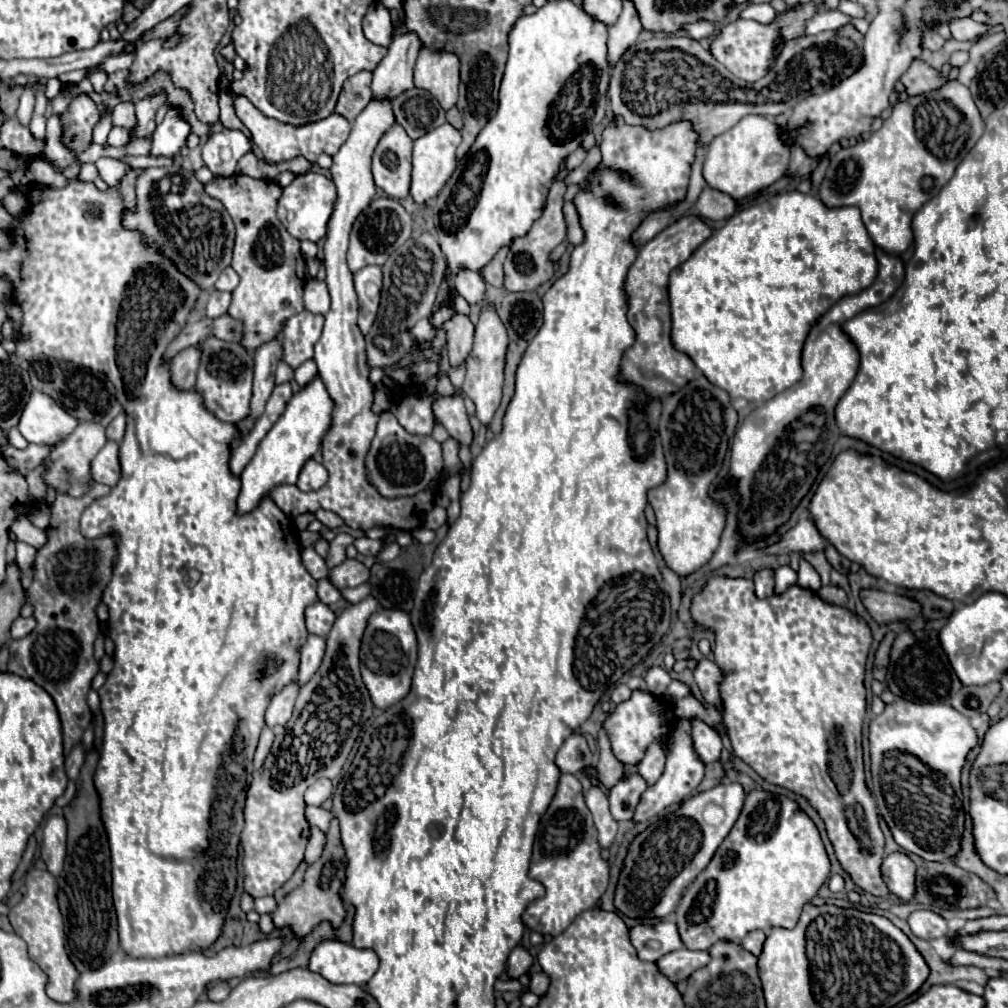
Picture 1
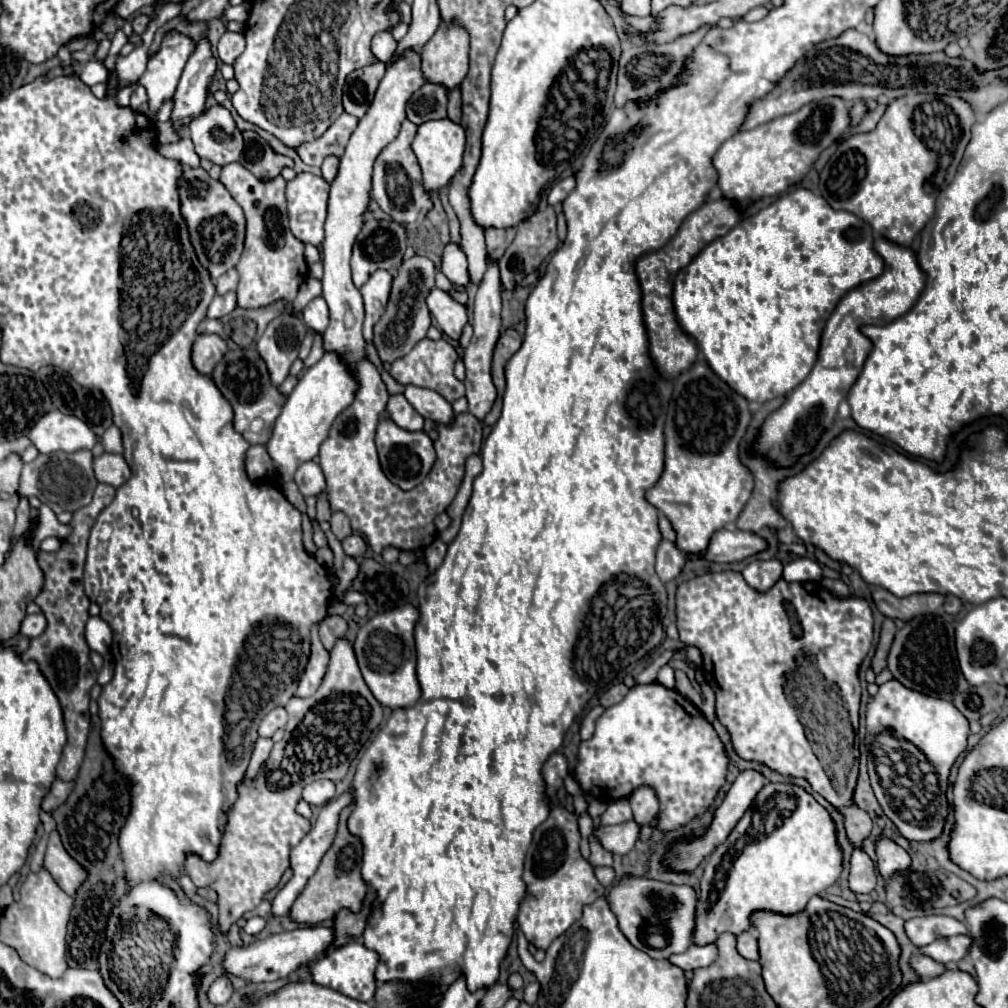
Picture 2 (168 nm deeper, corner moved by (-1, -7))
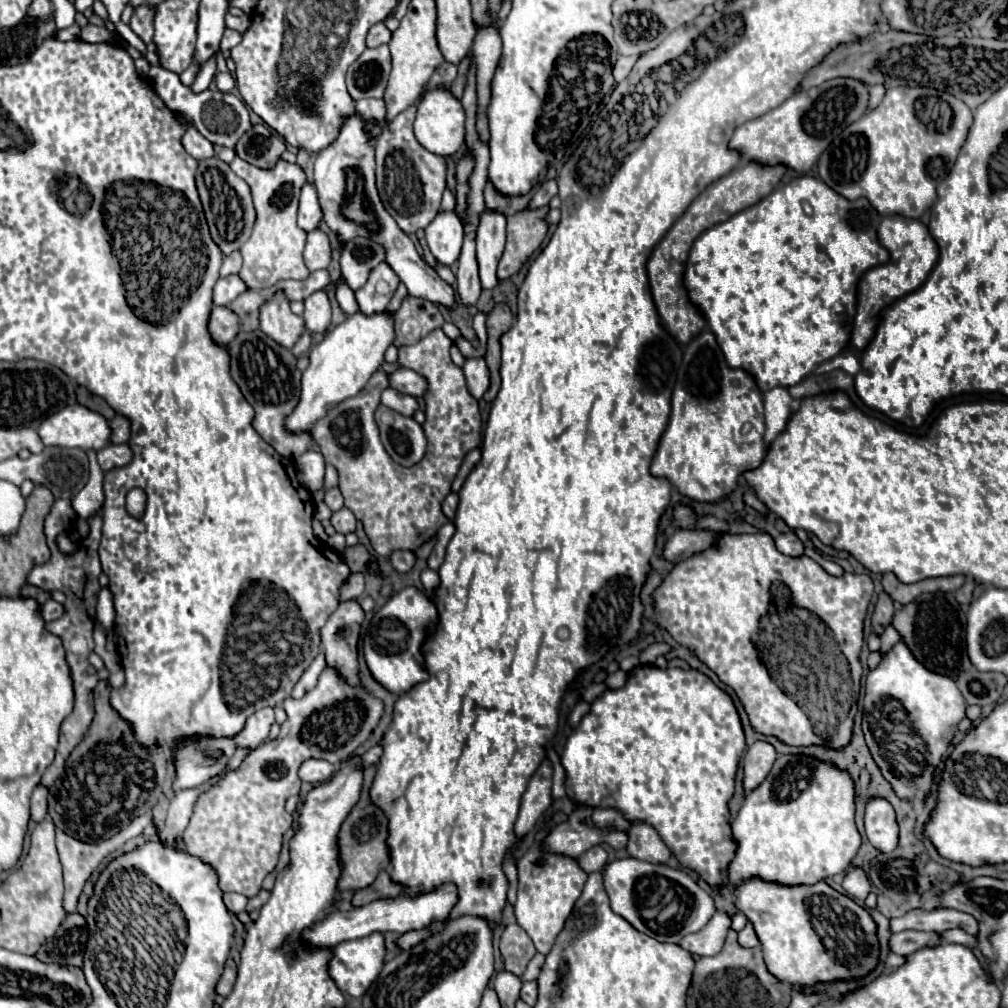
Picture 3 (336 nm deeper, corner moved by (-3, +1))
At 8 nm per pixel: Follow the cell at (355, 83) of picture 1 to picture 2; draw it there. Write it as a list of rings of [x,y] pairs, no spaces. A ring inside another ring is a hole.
[[[376,62],[374,66],[364,66],[360,70],[354,70],[354,74],[346,78],[342,102],[348,114],[356,118],[362,118],[366,114],[384,72],[386,72],[386,66],[382,62]]]

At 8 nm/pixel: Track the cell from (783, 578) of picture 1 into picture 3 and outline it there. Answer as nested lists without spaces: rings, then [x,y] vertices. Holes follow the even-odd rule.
[[[806,548],[804,554],[810,556],[812,560],[816,560],[828,574],[832,574],[832,576],[842,576],[842,574],[844,574],[844,570],[842,570],[840,564],[836,564],[836,562],[832,562],[832,560],[826,560],[820,552],[816,552],[816,550],[812,550],[812,548]]]

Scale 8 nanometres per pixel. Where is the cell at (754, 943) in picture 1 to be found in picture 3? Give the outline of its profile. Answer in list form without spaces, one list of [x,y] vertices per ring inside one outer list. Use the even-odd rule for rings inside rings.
[[[750,922],[744,926],[744,930],[738,932],[738,942],[740,942],[740,946],[744,946],[744,948],[754,948],[754,946],[758,946],[758,936],[756,936],[756,932],[754,932],[754,928],[752,928]]]

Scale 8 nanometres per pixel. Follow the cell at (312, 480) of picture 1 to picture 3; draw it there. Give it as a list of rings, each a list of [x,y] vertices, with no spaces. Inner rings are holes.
[[[316,450],[304,452],[296,460],[296,472],[298,472],[300,484],[308,492],[320,490],[324,486],[324,458],[322,458],[322,454]]]

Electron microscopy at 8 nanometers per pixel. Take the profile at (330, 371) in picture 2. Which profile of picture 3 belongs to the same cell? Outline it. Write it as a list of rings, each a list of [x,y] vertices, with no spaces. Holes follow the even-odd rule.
[[[356,312],[346,316],[334,330],[326,334],[326,338],[316,344],[310,352],[310,366],[302,374],[302,394],[296,410],[286,418],[286,426],[290,432],[310,430],[328,410],[332,410],[338,402],[356,396],[370,376],[380,370],[384,364],[384,352],[394,342],[394,314],[392,312],[376,312],[366,316],[364,312]]]

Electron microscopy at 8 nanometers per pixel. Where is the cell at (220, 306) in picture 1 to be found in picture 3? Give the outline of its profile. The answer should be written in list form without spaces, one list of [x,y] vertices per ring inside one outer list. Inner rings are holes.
[[[226,276],[226,278],[218,278],[216,286],[214,286],[214,304],[216,306],[228,306],[236,296],[240,296],[248,286],[244,284],[244,280],[240,276]]]

